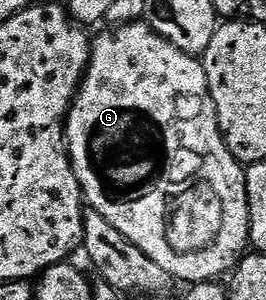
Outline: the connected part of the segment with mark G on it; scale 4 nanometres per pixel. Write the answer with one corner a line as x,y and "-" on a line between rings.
139,20
108,28
105,34
91,39
88,52
88,70
80,79
80,88
72,100
72,107
68,110
66,123
66,137
68,139
68,155
72,161
74,172
78,176
78,184
84,193
85,203
91,209
97,210
130,244
134,244
158,268
166,268
170,276
177,283
191,284
193,282
214,282
223,279
225,275
236,269
237,262
244,257
249,249
248,233
250,232
250,212
248,211
248,197
246,196
245,167
232,155
218,124
218,112
210,92
210,84
206,80
204,63
197,55
182,52
182,48
174,48
170,40
158,36
154,28

